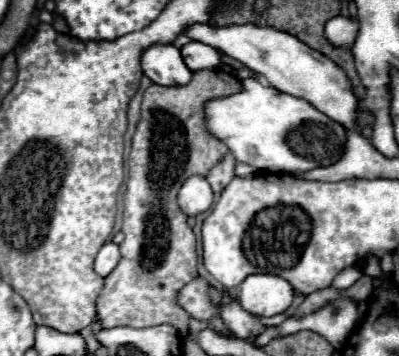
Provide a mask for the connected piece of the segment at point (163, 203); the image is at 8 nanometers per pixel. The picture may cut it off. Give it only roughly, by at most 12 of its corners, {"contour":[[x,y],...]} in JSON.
{"contour":[[230,72],[152,84],[132,138],[102,328],[170,324],[198,276],[176,194],[228,154],[204,108]]}

